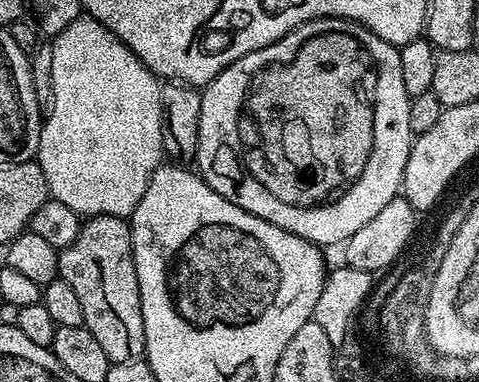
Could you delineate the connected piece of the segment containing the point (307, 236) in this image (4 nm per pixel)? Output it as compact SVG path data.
M318 17L309 23L301 23L281 39L277 39L257 51L246 53L244 57L237 59L229 67L225 67L225 71L221 71L208 85L202 86L201 92L203 94L201 99L201 119L197 127L197 151L193 158L194 164L197 166L197 172L205 183L209 183L209 187L213 187L213 191L217 191L217 195L229 199L229 203L233 203L253 215L257 215L257 219L265 219L293 235L301 235L301 239L312 241L317 246L328 247L327 245L336 245L336 247L339 247L346 243L354 233L361 231L361 227L365 227L365 223L369 223L369 219L376 217L385 208L385 203L389 203L393 198L400 196L403 176L405 175L405 163L409 159L413 144L413 134L409 127L411 96L405 91L405 83L401 79L401 55L399 54L399 49L389 44L385 39L373 35L373 31L369 31L364 25L358 25L356 21L350 21L344 17Z

